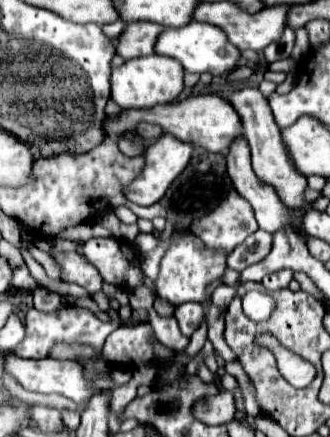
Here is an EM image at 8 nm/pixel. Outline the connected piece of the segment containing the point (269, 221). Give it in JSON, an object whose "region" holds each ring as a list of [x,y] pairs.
{"region":[[[238,136],[238,138],[230,144],[228,156],[226,156],[226,166],[228,166],[228,174],[230,174],[232,184],[234,184],[234,188],[238,190],[238,194],[252,204],[254,214],[256,214],[256,222],[258,222],[258,226],[260,226],[262,230],[274,234],[280,226],[286,226],[286,224],[294,224],[294,222],[296,222],[296,224],[300,226],[300,216],[294,216],[288,208],[284,208],[282,202],[278,200],[274,188],[270,188],[268,184],[260,182],[258,176],[254,176],[254,170],[252,170],[252,166],[250,166],[250,148],[248,148],[248,144],[246,144],[246,138]]]}

